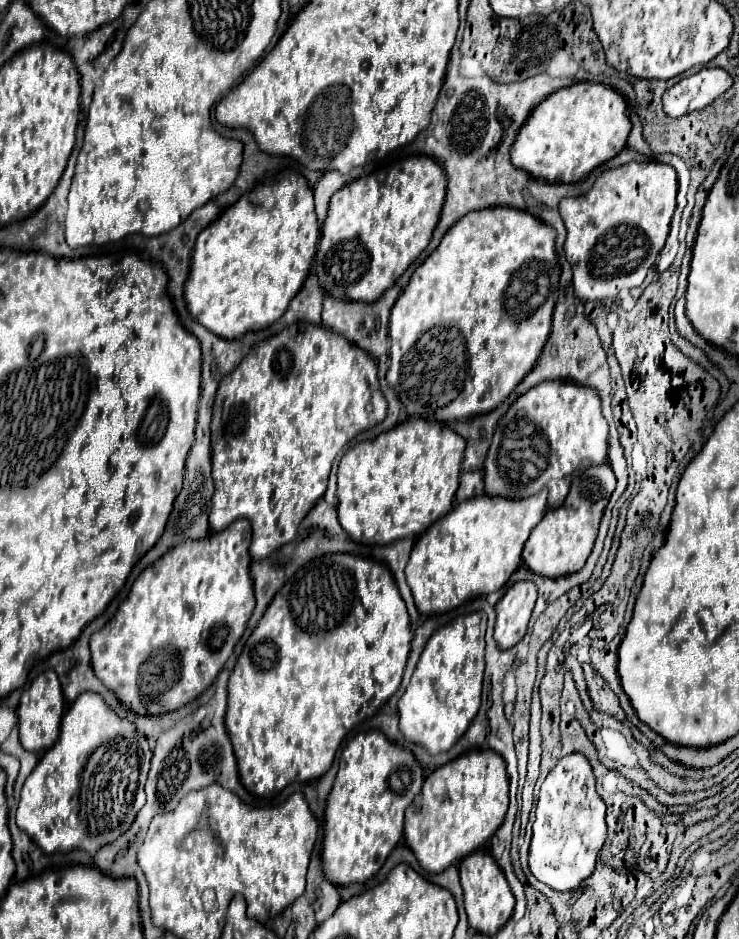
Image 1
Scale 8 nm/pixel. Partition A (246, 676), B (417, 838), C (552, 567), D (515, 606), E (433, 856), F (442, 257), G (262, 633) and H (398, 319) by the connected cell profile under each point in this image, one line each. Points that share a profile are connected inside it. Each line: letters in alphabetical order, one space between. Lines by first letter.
A G
B E
C
D
F H

